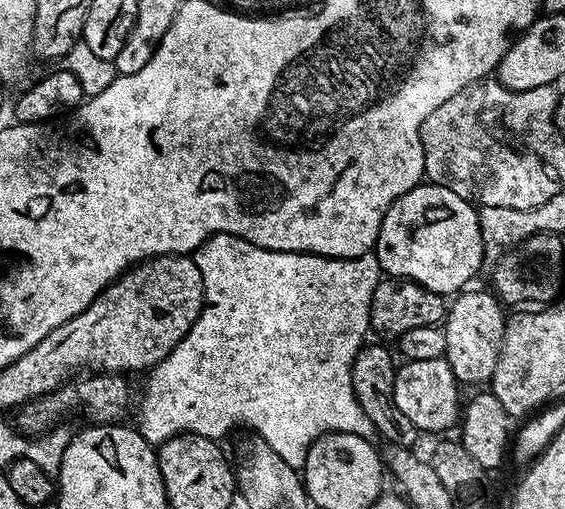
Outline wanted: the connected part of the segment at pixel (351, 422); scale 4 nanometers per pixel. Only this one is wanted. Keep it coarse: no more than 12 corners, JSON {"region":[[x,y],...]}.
{"region":[[374,251],[193,253],[197,322],[137,431],[248,424],[301,470],[376,439],[353,390]]}

